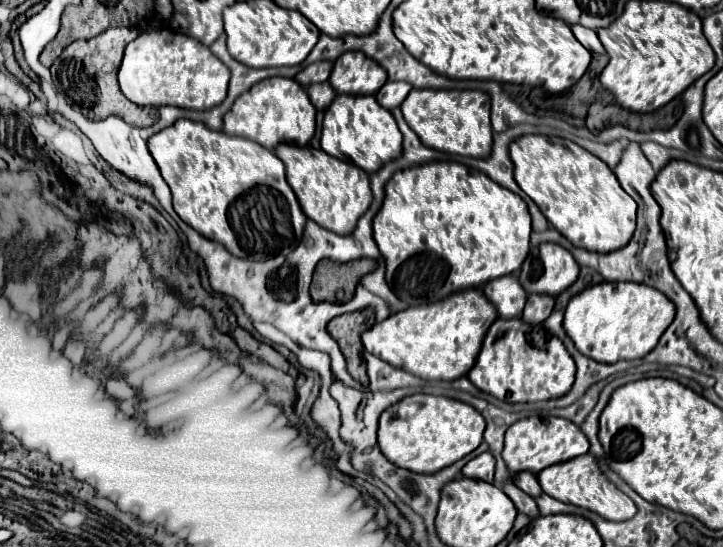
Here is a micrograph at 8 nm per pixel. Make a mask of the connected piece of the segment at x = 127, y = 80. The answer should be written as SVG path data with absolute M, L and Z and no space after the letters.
M168 29L142 33L138 39L128 43L118 71L122 93L140 107L174 105L198 111L212 109L226 99L228 79L228 67L216 55L212 55L206 45Z

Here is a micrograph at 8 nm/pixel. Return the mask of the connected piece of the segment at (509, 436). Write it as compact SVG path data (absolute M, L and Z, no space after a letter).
M530 417L530 419L516 421L506 431L506 443L504 443L502 457L506 461L506 467L512 473L520 473L520 471L540 473L542 469L554 463L562 463L566 459L574 459L578 455L588 453L588 447L590 447L588 439L580 431L580 427L574 425L572 421L560 419L560 417Z

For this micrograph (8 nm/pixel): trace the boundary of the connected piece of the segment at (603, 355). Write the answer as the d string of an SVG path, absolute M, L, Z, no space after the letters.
M612 281L588 287L572 297L564 315L564 329L576 349L594 361L632 361L642 359L656 347L660 335L674 321L674 315L676 305L654 287L630 281Z

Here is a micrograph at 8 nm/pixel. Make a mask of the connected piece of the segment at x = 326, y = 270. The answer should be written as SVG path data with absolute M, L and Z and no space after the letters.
M356 259L350 263L320 261L310 285L310 295L314 301L348 303L354 295L360 279L376 269L374 259Z

